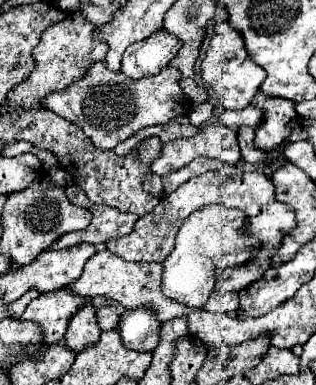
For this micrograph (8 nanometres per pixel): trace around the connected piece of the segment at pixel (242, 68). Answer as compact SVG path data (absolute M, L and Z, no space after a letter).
M218 21L210 39L210 47L206 51L206 57L202 61L202 79L204 83L212 85L218 91L218 97L222 99L224 107L230 110L240 110L250 105L254 95L258 93L262 81L266 79L266 73L260 65L256 65L246 47L242 35L230 27L230 21Z

